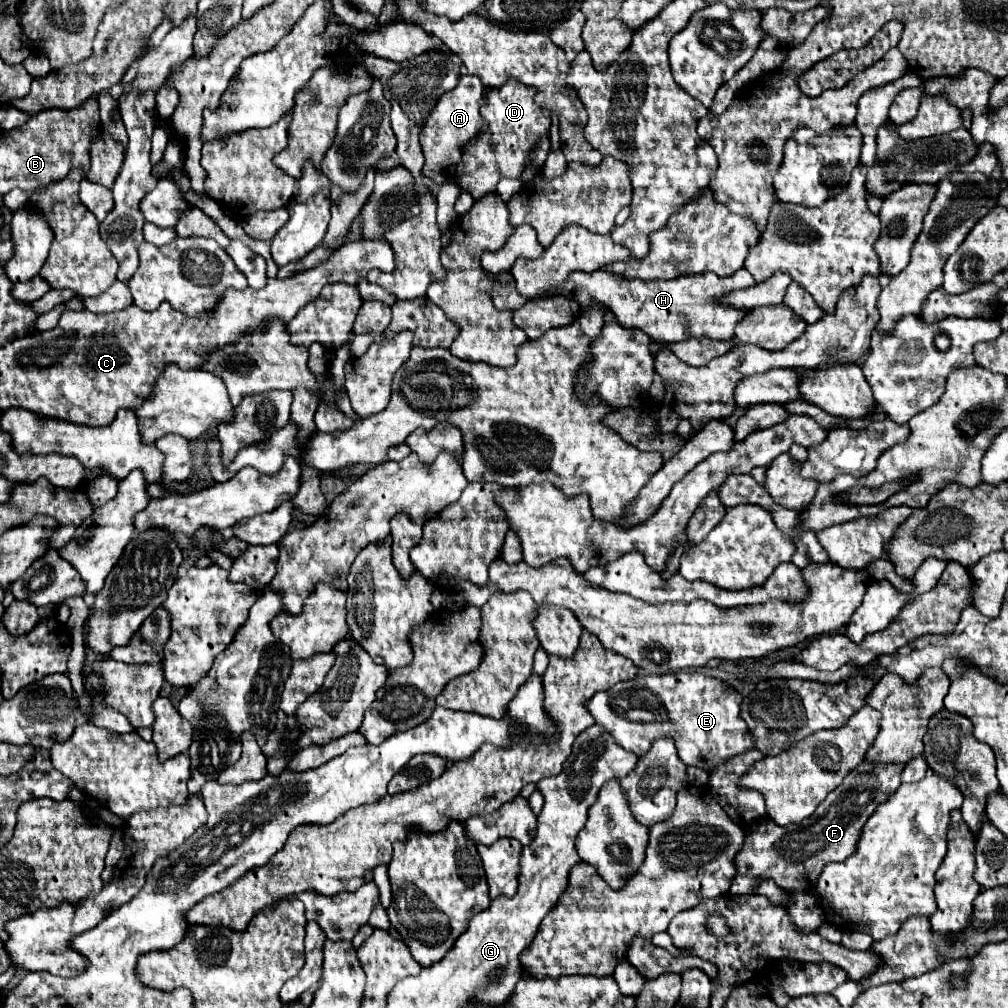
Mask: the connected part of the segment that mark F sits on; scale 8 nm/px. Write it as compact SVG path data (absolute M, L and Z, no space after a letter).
M864 760L842 780L834 792L826 796L826 800L808 820L788 826L772 824L772 820L760 820L754 828L746 828L744 846L734 858L736 876L728 892L744 896L754 894L760 880L768 878L786 892L812 890L826 864L842 862L852 856L852 852L856 852L862 826L876 808L872 806L872 794L876 796L874 802L884 802L894 792L894 788L900 786L902 770L904 764L870 764Z

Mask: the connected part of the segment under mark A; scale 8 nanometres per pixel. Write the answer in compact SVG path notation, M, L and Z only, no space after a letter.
M462 76L458 86L440 96L438 104L430 112L422 132L420 132L420 146L424 154L422 174L430 178L436 186L454 178L456 164L462 160L462 146L472 140L478 132L484 130L484 120L480 116L480 106L484 104L484 90L486 86L476 76Z

